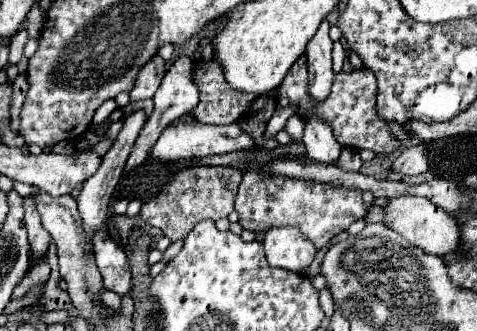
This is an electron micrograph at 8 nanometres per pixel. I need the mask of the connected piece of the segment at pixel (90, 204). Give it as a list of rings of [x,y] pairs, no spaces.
[[[136,110],[136,112],[132,112],[132,114],[126,118],[126,122],[124,122],[120,134],[118,134],[116,140],[114,140],[114,146],[112,146],[110,152],[102,158],[102,164],[100,164],[98,172],[96,172],[92,178],[88,178],[88,180],[84,182],[84,188],[82,188],[80,196],[76,198],[80,216],[82,216],[82,224],[84,224],[84,234],[86,234],[86,240],[90,242],[90,252],[94,252],[94,234],[96,234],[98,230],[104,230],[104,228],[106,228],[106,212],[108,212],[110,196],[112,196],[112,192],[114,192],[114,188],[116,188],[116,184],[118,184],[118,178],[120,178],[120,174],[122,174],[122,164],[126,162],[126,158],[128,158],[128,154],[130,154],[130,150],[132,150],[132,146],[134,146],[134,142],[136,142],[136,138],[138,138],[138,132],[142,130],[144,120],[146,120],[144,110]]]

